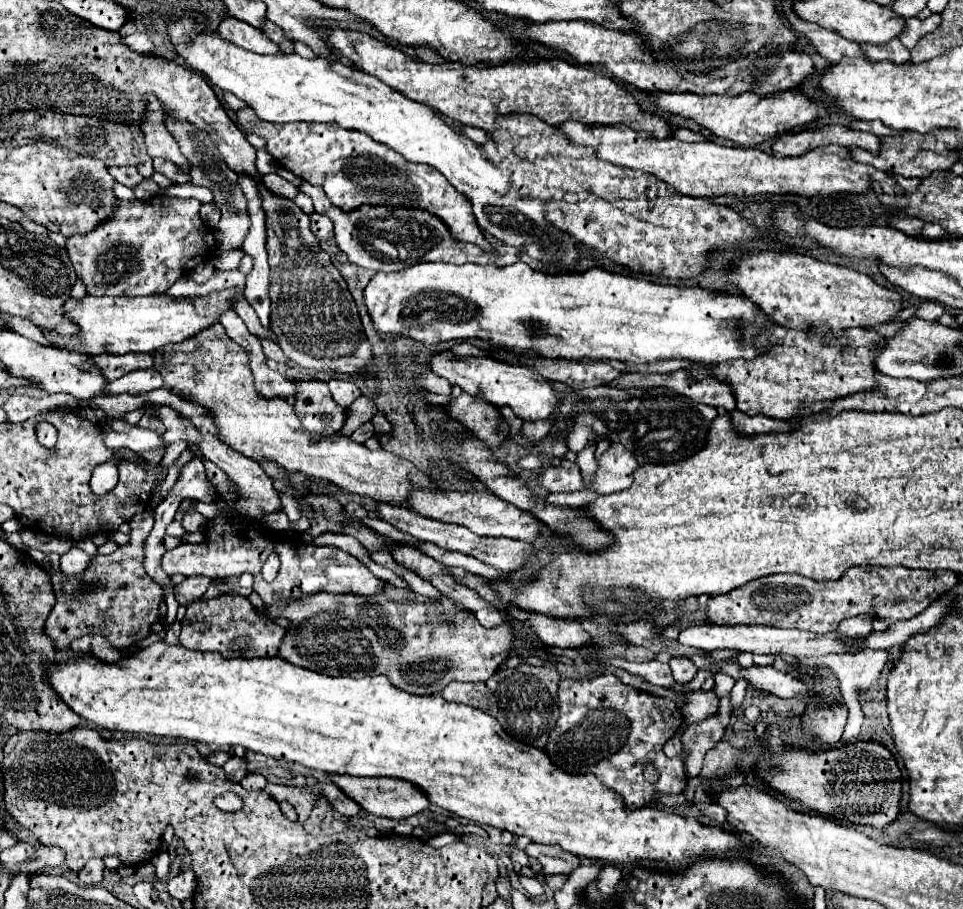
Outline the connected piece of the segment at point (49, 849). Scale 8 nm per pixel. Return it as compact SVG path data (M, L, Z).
M37 844L35 846L39 858L33 858L33 862L29 862L29 866L25 866L25 870L33 870L33 872L41 872L45 868L51 866L63 866L65 864L65 852L59 846L45 846L45 844Z

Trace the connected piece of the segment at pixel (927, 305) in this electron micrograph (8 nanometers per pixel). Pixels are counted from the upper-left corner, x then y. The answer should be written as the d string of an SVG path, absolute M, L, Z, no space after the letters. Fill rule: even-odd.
M921 302L917 306L917 314L925 320L935 320L937 316L943 314L943 306L941 304L935 304L935 302Z

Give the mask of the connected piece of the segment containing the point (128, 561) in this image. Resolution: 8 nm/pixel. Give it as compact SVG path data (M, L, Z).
M135 514L131 518L131 540L109 556L93 556L89 570L81 578L45 568L57 596L57 604L45 622L45 634L53 640L55 650L67 650L69 642L85 634L101 634L115 650L125 650L151 634L151 624L161 620L159 602L163 600L161 586L143 568L143 542L151 528L153 516Z

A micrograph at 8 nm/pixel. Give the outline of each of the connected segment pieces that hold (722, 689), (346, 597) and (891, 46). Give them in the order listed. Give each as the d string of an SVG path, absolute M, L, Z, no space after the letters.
M717 674L717 676L713 676L713 678L715 678L715 692L717 692L717 696L719 696L719 698L721 698L721 696L727 696L727 694L731 692L735 680L729 678L727 674Z
M385 582L385 590L381 590L381 594L371 594L371 596L359 596L359 594L311 594L305 596L301 600L293 600L293 602L275 602L273 606L265 606L263 612L269 618L285 618L289 620L285 638L279 646L279 658L295 664L295 666L303 666L327 676L353 676L353 678L361 678L361 676L375 676L375 674L383 674L391 680L393 686L409 692L409 694L439 694L449 682L485 682L487 678L491 678L491 674L495 674L495 670L509 658L509 652L513 650L513 644L521 638L525 640L531 634L531 628L525 624L517 624L513 620L505 620L503 624L495 626L495 628L485 628L477 622L477 618L465 610L463 606L457 606L457 602L453 602L449 596L441 594L439 598L427 598L427 596L419 596L409 588L395 588L391 582Z
M895 38L887 46L861 46L861 50L869 60L891 60L891 62L909 60L909 50L901 44L899 38Z

